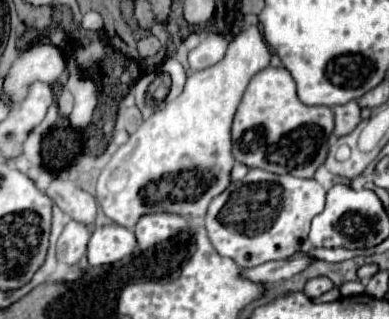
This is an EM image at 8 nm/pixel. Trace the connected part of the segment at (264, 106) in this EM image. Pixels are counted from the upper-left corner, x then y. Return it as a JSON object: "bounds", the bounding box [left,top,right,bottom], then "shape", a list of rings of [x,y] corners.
{"bounds":[232,67,334,179],"shape":[[[266,67],[260,73],[256,73],[242,97],[242,103],[236,111],[234,123],[232,123],[232,155],[238,163],[244,163],[246,167],[258,167],[270,173],[290,173],[294,177],[304,177],[310,179],[314,177],[316,169],[324,165],[328,153],[320,153],[326,143],[330,133],[334,131],[334,115],[328,107],[308,107],[304,105],[298,95],[296,95],[296,83],[292,75],[286,69],[274,69]]]}

